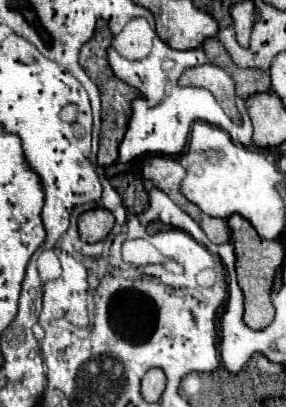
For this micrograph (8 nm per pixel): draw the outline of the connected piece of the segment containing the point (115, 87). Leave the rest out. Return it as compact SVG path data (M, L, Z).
M99 19L97 21L97 31L95 31L95 37L91 41L87 41L81 49L81 55L79 55L79 63L83 67L83 71L91 77L91 81L95 81L95 85L99 87L99 93L101 93L101 121L103 121L103 127L101 127L101 141L99 141L99 153L97 153L97 163L101 167L109 167L113 163L117 163L119 159L119 145L123 141L123 135L127 131L127 121L131 119L131 103L141 97L141 93L123 83L111 69L109 65L109 59L107 59L107 51L111 47L111 41L113 41L113 33L107 25L107 21Z

